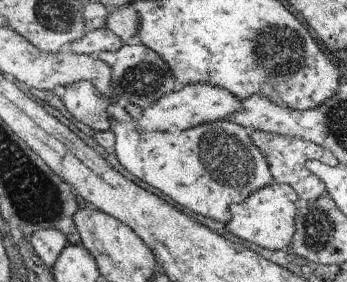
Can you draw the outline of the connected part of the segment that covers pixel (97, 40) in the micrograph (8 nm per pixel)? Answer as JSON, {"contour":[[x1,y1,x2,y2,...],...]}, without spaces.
{"contour":[[89,28,87,34,70,44,67,50,78,54,98,56,104,51,117,51,122,48,123,44,121,38,108,28,96,30]]}

